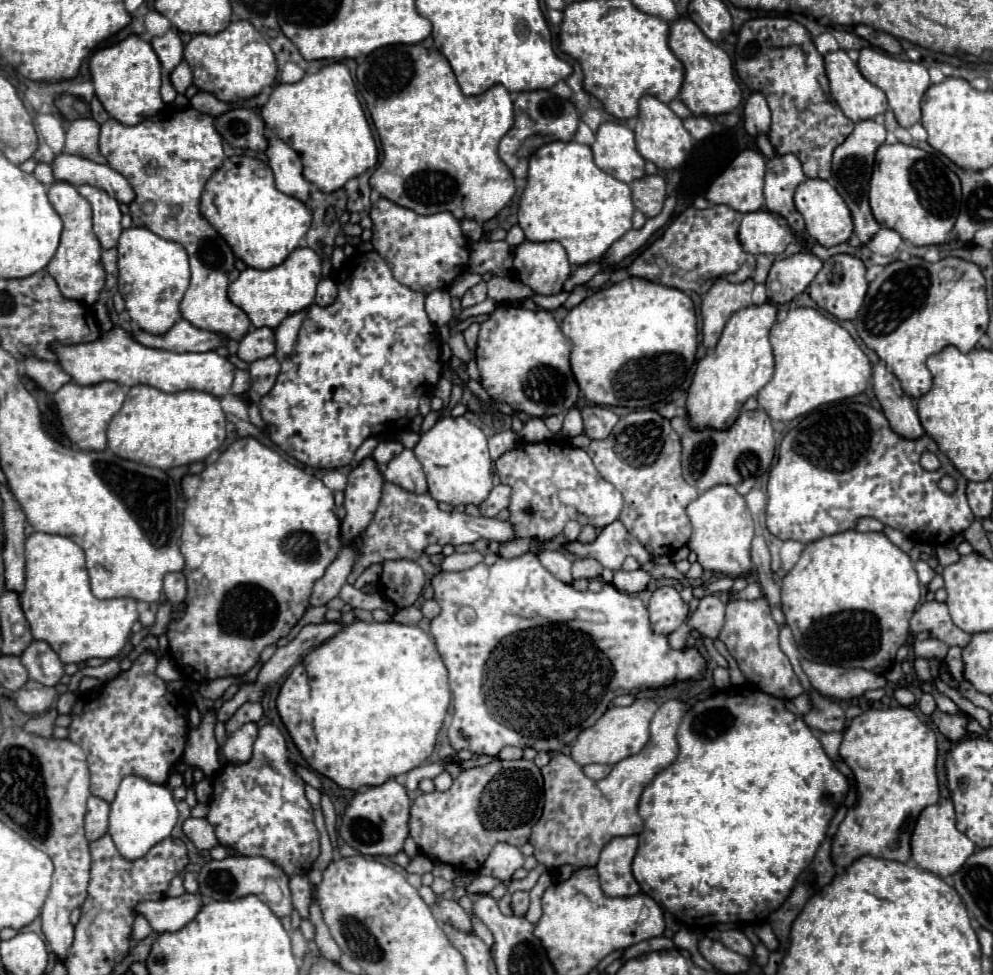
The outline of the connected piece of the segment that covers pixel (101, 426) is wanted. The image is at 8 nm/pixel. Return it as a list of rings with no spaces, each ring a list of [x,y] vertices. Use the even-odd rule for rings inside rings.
[[[103,381],[97,385],[77,385],[77,383],[65,383],[57,393],[55,393],[55,405],[59,409],[59,419],[61,425],[67,433],[67,437],[79,447],[79,449],[89,449],[89,451],[103,451],[107,445],[107,425],[111,417],[121,409],[125,401],[125,387],[115,383],[115,381]]]

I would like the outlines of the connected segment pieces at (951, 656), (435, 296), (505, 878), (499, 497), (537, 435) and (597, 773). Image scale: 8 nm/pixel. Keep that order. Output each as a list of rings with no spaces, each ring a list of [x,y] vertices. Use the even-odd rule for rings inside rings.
[[[951,647],[949,653],[947,653],[947,659],[945,659],[951,675],[957,679],[957,681],[965,681],[963,677],[963,659],[961,659],[961,647]]]
[[[431,291],[425,297],[425,311],[431,319],[433,325],[441,327],[445,323],[449,323],[453,319],[453,311],[451,311],[451,297],[447,291]]]
[[[497,843],[491,855],[487,857],[487,865],[483,863],[479,873],[493,875],[507,885],[511,881],[513,871],[519,867],[523,867],[523,853],[519,851],[519,847],[509,845],[509,843]]]
[[[501,483],[495,485],[493,491],[489,493],[489,497],[479,505],[481,515],[497,517],[497,513],[509,505],[509,497],[511,497],[511,487],[509,485],[501,485]]]
[[[529,419],[519,431],[519,437],[525,439],[527,443],[539,443],[539,441],[551,441],[553,433],[547,429],[543,419]]]
[[[591,763],[591,765],[585,765],[583,767],[583,773],[589,777],[589,779],[603,779],[607,777],[611,771],[609,765],[599,765],[599,763]]]

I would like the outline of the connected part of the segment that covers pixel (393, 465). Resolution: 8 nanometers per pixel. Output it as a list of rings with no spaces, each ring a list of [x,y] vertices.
[[[405,449],[397,457],[393,457],[393,461],[389,461],[383,477],[385,477],[385,481],[399,485],[401,489],[405,489],[409,493],[421,495],[421,493],[427,491],[423,467],[421,467],[421,463],[417,461],[417,457],[413,455],[411,449]]]

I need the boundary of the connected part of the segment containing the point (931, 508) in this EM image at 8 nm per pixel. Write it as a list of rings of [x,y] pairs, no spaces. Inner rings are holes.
[[[837,401],[829,405],[821,405],[801,419],[797,427],[793,427],[779,445],[779,461],[769,473],[767,493],[767,527],[779,539],[795,539],[801,543],[811,543],[827,535],[843,533],[847,529],[855,529],[855,521],[859,517],[875,517],[883,525],[903,531],[911,541],[921,543],[929,541],[929,545],[945,545],[953,535],[965,531],[973,523],[973,513],[967,505],[965,497],[967,479],[951,465],[951,461],[939,451],[935,441],[923,435],[917,441],[909,441],[897,437],[885,415],[863,403],[847,403]],[[923,451],[931,451],[939,457],[941,469],[935,473],[925,471],[919,465]],[[941,477],[953,477],[957,481],[955,493],[945,493],[939,489]]]

